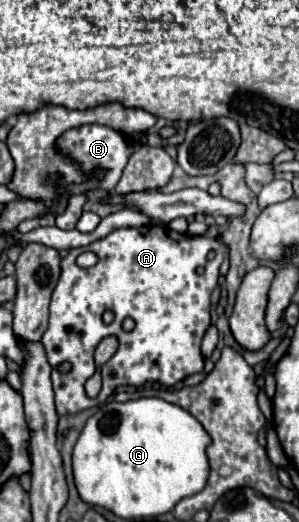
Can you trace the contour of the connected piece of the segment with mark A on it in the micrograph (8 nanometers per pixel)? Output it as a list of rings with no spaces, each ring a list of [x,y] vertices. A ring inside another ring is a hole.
[[[159,226],[117,228],[85,248],[69,250],[61,260],[61,278],[51,298],[49,326],[41,338],[52,367],[57,414],[67,416],[99,406],[117,386],[143,386],[145,382],[173,386],[187,376],[201,372],[201,340],[211,324],[209,296],[217,286],[223,258],[225,244],[221,240],[205,236],[191,238]],[[85,250],[99,254],[99,262],[93,268],[79,268],[75,264],[75,258]],[[211,250],[215,252],[215,258],[207,260]],[[199,266],[205,266],[203,274],[197,274]],[[105,310],[115,314],[111,324],[105,324],[101,318]],[[127,316],[135,320],[131,332],[121,328],[121,322]],[[105,336],[117,336],[119,350],[109,360],[109,372],[105,374],[101,394],[89,398],[85,394],[85,382],[95,374],[93,350]],[[63,362],[71,364],[69,372],[57,370]]]

